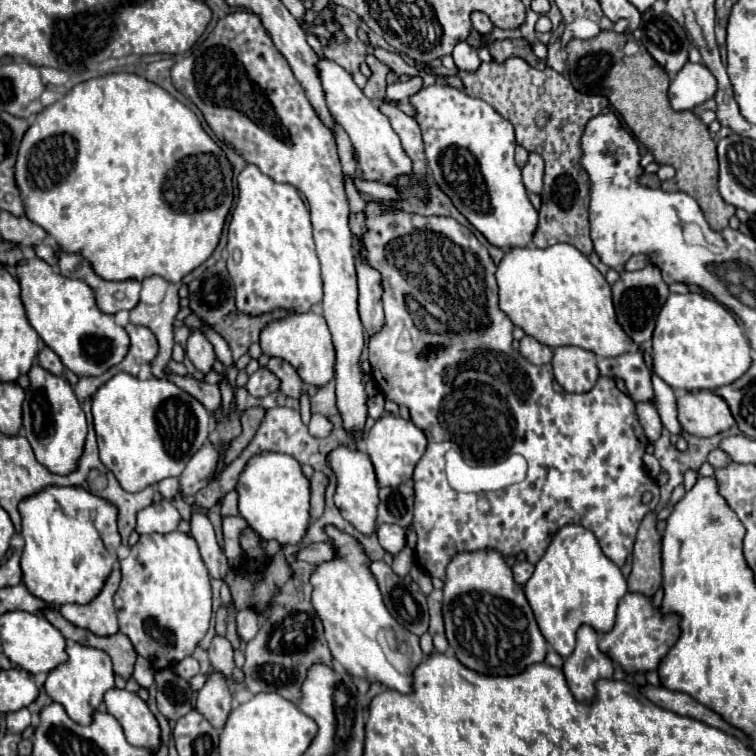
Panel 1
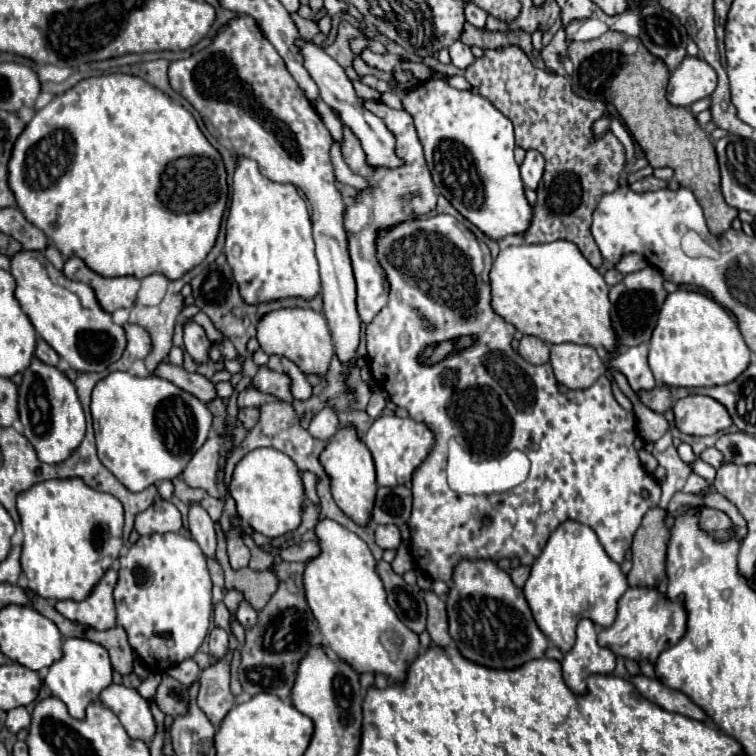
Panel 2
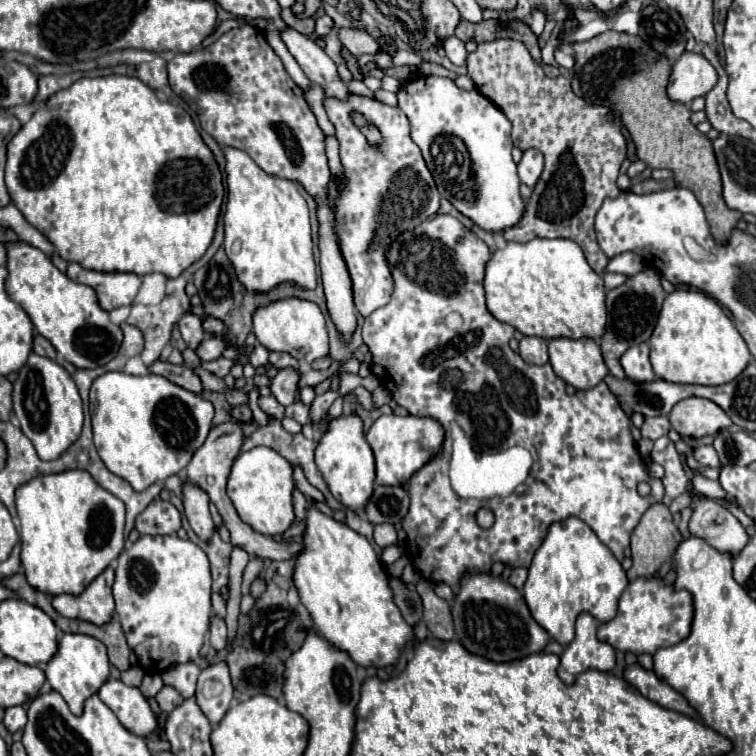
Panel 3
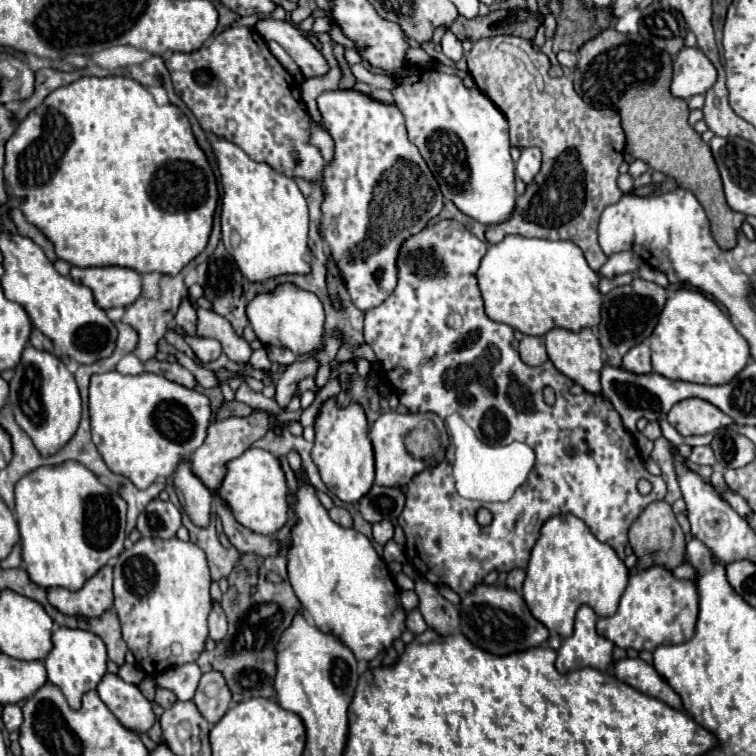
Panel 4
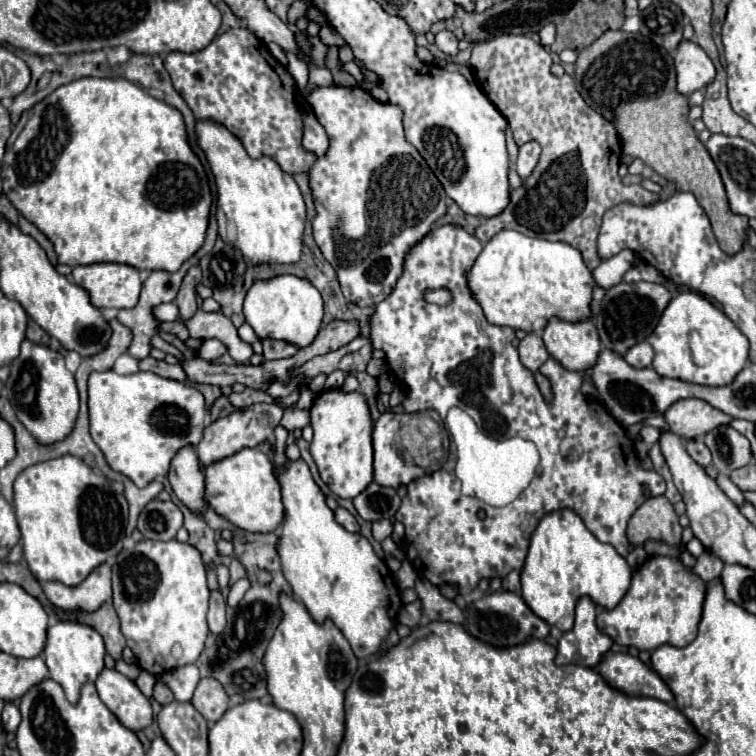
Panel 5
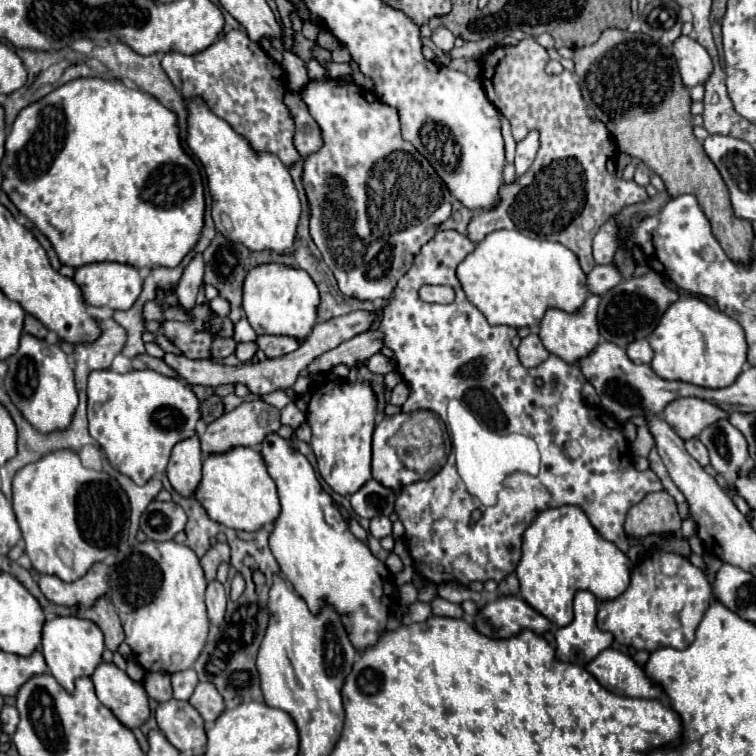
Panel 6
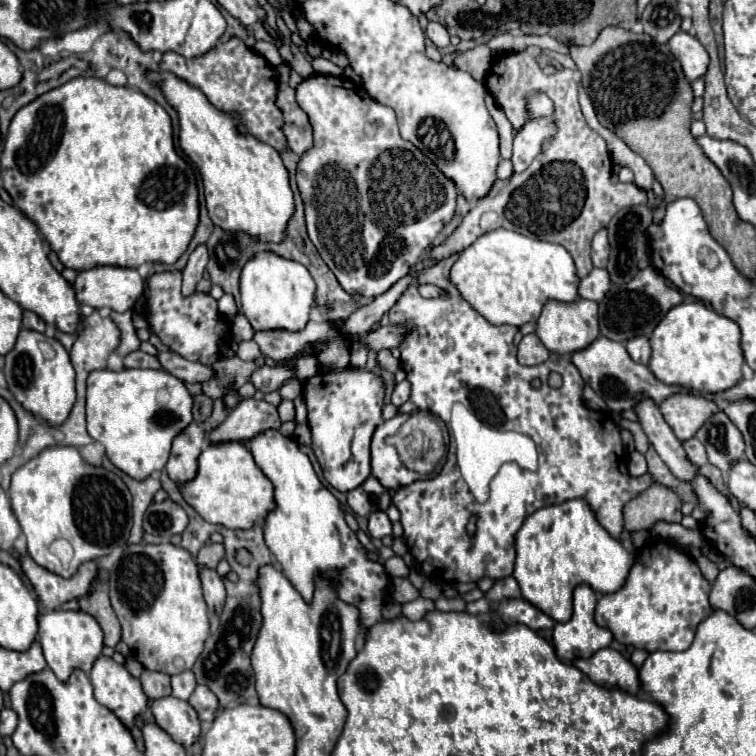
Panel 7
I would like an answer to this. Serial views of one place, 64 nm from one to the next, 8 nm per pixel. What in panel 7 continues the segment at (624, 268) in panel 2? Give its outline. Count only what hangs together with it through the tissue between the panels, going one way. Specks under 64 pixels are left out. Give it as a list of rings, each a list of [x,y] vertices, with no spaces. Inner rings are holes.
[[[594,268],[586,278],[580,280],[578,294],[582,298],[600,302],[606,296],[606,292],[610,290],[610,286],[612,286],[612,282],[608,278],[608,270],[606,268]]]

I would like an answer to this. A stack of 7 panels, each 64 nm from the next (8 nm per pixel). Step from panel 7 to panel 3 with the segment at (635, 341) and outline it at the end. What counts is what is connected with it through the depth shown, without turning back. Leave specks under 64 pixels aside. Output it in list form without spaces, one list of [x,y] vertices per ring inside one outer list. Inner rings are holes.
[[[640,344],[638,348],[632,346],[632,350],[624,352],[624,358],[620,358],[620,364],[632,382],[652,382],[654,372],[648,360],[648,344]]]

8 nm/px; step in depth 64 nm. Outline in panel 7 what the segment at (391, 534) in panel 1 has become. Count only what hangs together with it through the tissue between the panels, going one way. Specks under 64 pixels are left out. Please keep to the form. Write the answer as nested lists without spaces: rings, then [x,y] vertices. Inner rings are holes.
[[[374,512],[368,516],[368,532],[372,538],[384,538],[392,534],[392,522],[388,520],[386,512]]]

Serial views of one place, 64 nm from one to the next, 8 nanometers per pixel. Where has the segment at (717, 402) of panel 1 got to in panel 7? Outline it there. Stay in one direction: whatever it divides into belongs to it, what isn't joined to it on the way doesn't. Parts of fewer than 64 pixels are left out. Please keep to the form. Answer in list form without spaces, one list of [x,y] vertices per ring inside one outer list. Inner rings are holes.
[[[674,394],[660,404],[660,412],[674,430],[676,438],[684,442],[692,438],[700,430],[700,426],[704,426],[704,422],[712,418],[712,414],[718,414],[720,408],[716,406],[716,402],[702,396]]]

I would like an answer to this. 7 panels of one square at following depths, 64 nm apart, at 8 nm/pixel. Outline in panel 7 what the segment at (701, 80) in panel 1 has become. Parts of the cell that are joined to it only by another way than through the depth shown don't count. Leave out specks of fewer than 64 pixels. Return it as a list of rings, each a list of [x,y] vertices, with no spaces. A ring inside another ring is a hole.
[[[678,32],[672,36],[668,46],[676,56],[676,60],[682,64],[682,70],[688,82],[694,82],[706,74],[710,58],[704,46],[694,36],[690,36],[688,32]]]

